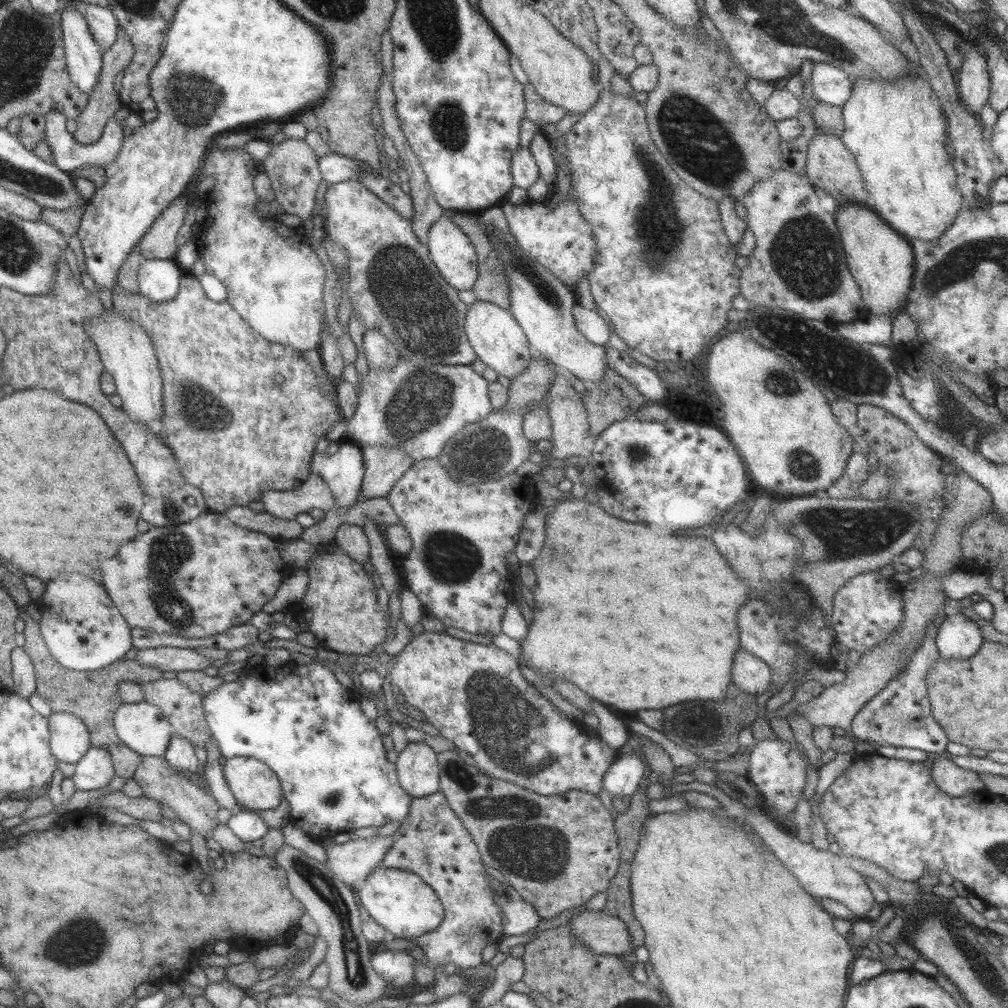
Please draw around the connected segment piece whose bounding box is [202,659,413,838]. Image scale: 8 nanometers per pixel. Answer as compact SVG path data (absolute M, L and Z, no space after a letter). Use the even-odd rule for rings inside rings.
M317 659L303 665L287 662L272 666L261 662L249 666L245 676L210 687L202 697L202 705L221 758L245 756L264 763L278 777L289 803L290 822L308 835L333 837L356 828L401 823L407 817L413 797L399 785L395 764L386 758L374 721L361 711L355 689L343 687Z

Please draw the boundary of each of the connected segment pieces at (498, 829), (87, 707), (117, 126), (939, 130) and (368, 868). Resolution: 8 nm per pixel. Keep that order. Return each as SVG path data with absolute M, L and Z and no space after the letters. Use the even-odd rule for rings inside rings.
M455 752L436 754L439 789L450 810L461 820L477 845L482 862L499 871L541 920L552 919L563 910L587 902L595 894L607 891L618 872L619 847L614 827L614 814L608 812L598 796L569 790L563 794L543 796L515 784L482 775L465 765Z
M18 606L18 608L20 610L18 616L24 622L22 634L25 641L22 649L29 656L33 665L37 694L50 706L52 713L69 712L85 724L89 732L90 747L104 749L108 753L114 774L117 777L124 779L133 777L141 758L117 739L112 722L114 712L122 702L117 696L117 684L123 682L123 680L139 682L140 684L153 682L166 676L165 672L159 671L155 667L145 666L137 662L135 658L127 660L121 658L119 661L111 662L103 668L83 672L63 668L49 654L48 648L43 638L41 638L39 625L27 614L25 606Z
M49 110L45 116L45 136L46 140L43 143L42 149L50 150L53 154L53 164L63 172L79 169L81 167L91 165L105 168L109 161L113 161L119 153L121 147L123 122L117 123L113 117L109 118L105 123L102 135L99 140L93 144L79 144L73 139L73 135L65 130L65 116L63 112L57 110Z
M917 62L914 66L911 76L901 76L885 84L877 78L853 79L849 98L841 106L844 129L840 136L845 148L853 154L863 180L863 188L869 194L870 207L894 232L898 232L909 242L915 239L935 240L949 228L949 224L963 207L952 159L945 151L947 120L941 106L936 103L929 80Z
M393 834L354 838L342 844L333 843L326 850L325 866L345 885L365 881L382 863L387 849L392 845Z

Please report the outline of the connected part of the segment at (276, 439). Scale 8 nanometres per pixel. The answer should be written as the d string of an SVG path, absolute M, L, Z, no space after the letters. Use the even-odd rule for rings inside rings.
M183 274L179 282L178 294L166 302L150 302L138 293L126 292L118 285L111 290L111 293L112 308L115 308L115 312L126 320L136 323L151 340L162 380L161 440L171 449L185 482L193 484L195 488L201 490L208 511L224 513L230 506L247 506L248 502L259 500L259 495L263 491L290 491L299 488L309 476L310 469L314 465L311 461L311 455L315 452L317 440L321 436L325 436L336 422L343 420L337 404L335 406L333 402L330 402L319 392L318 379L314 370L303 359L300 351L293 350L285 344L266 341L257 335L257 332L249 328L249 324L246 324L226 301L213 302L213 300L209 300L198 279L190 274ZM221 434L223 436L247 436L247 438L217 438Z

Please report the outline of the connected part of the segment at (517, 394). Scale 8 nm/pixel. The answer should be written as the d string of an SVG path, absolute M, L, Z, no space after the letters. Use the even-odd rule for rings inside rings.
M534 353L529 364L525 366L525 370L510 380L509 388L507 388L507 403L497 411L503 411L503 409L513 411L541 400L558 371L559 369L547 359Z

